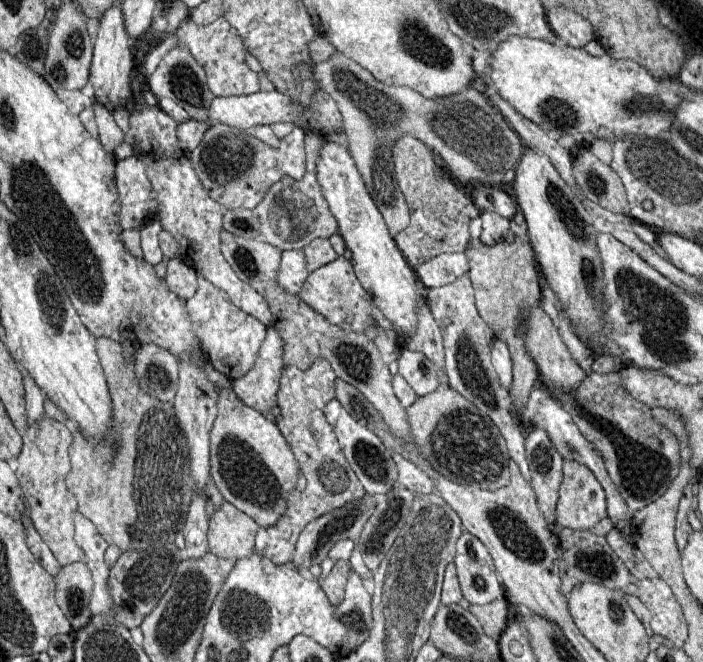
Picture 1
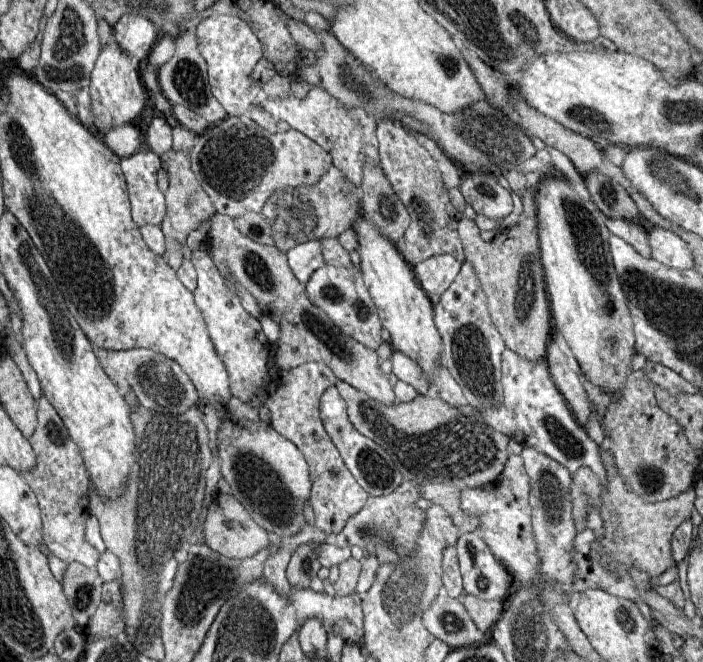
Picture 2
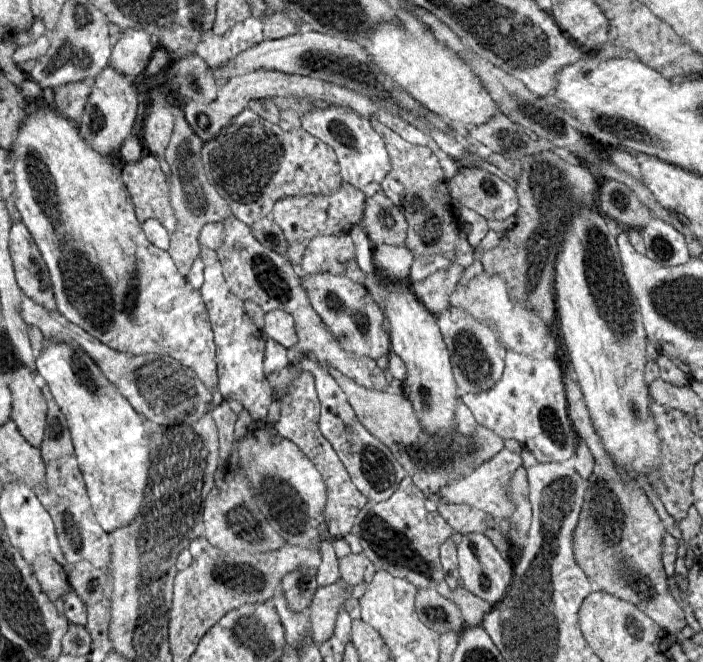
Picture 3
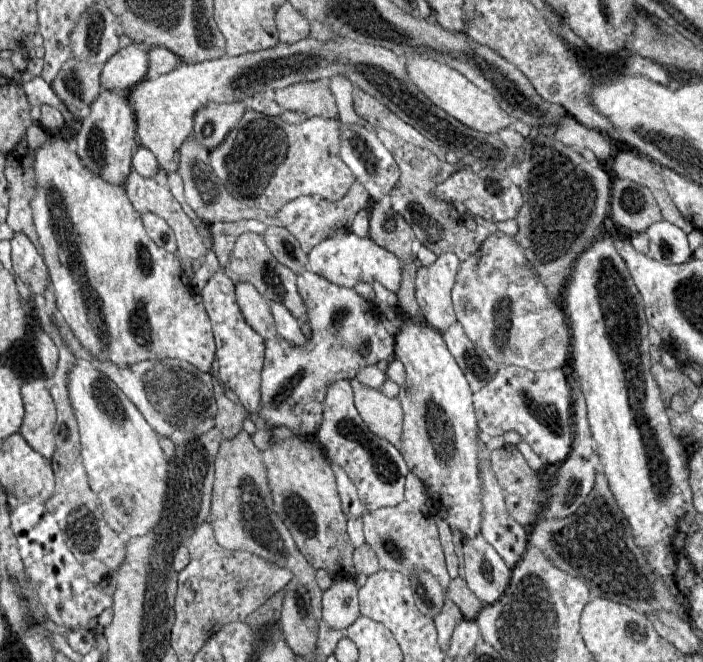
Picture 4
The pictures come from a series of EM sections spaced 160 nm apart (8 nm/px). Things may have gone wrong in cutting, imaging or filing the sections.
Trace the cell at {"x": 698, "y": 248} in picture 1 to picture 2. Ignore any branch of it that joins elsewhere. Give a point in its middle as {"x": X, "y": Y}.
{"x": 667, "y": 248}

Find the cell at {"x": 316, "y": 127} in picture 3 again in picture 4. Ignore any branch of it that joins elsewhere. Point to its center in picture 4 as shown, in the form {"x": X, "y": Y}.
{"x": 374, "y": 165}

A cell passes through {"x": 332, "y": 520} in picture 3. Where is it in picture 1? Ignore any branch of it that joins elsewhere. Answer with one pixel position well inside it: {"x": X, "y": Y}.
{"x": 302, "y": 397}

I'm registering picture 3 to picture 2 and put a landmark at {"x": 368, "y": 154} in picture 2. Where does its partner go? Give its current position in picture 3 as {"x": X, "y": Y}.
{"x": 368, "y": 154}

